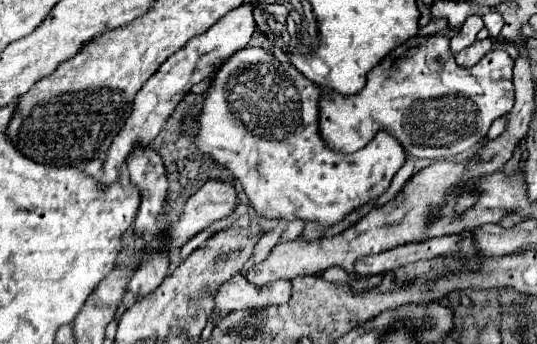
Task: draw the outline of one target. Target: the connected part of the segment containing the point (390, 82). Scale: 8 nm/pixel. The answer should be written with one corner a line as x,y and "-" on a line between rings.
414,36
392,50
376,68
368,72
366,86
360,92
342,96
328,90
320,96
320,136
330,150
352,154
368,144
378,130
386,130
402,144
406,156
450,160
478,146
482,138
486,138
492,120
512,110
512,66
514,60
504,50
490,50
478,64
460,68
450,50
450,36

